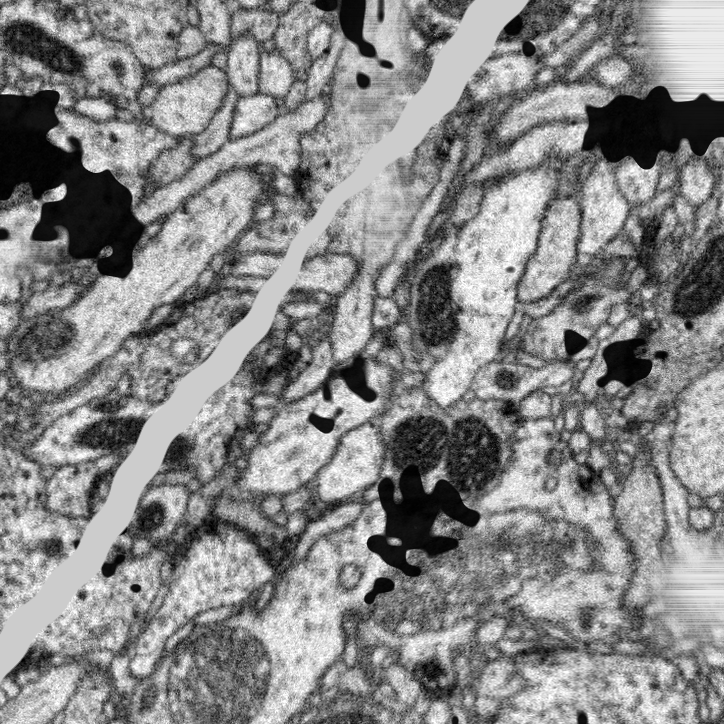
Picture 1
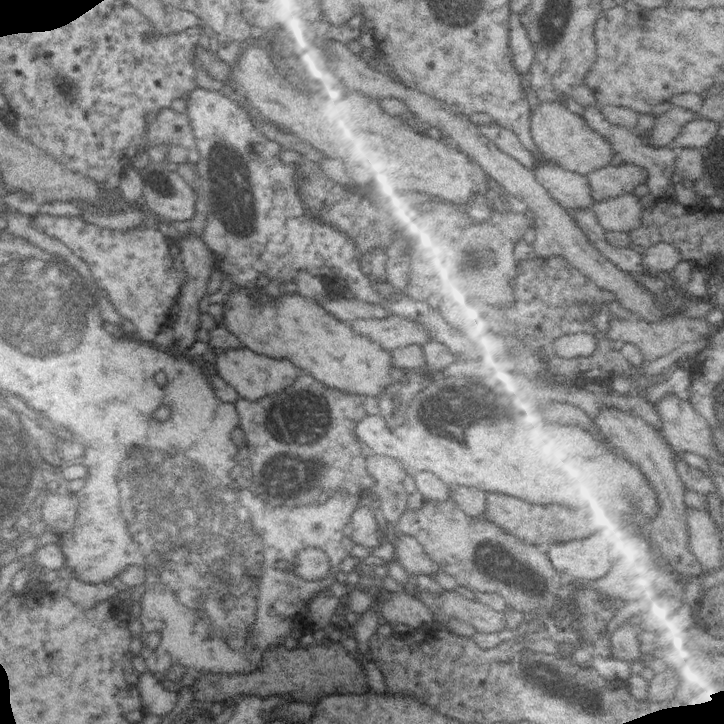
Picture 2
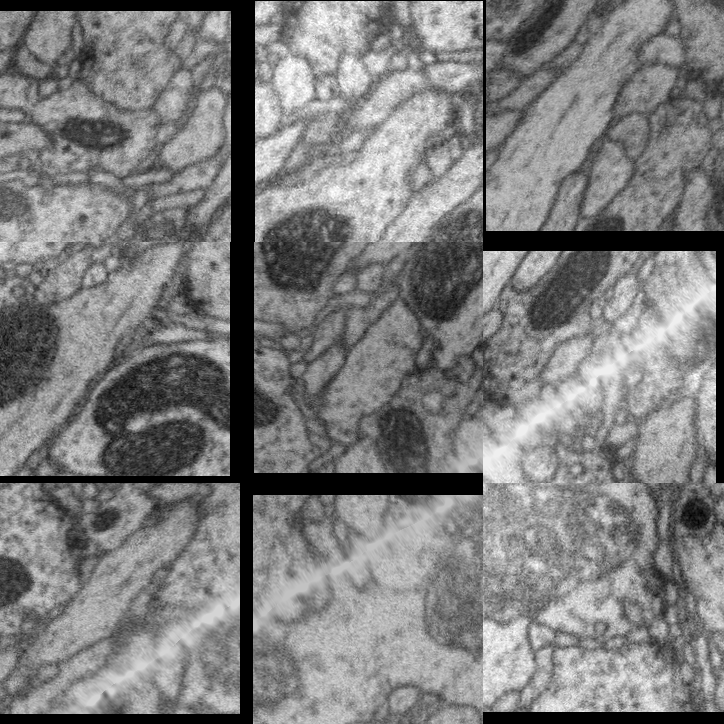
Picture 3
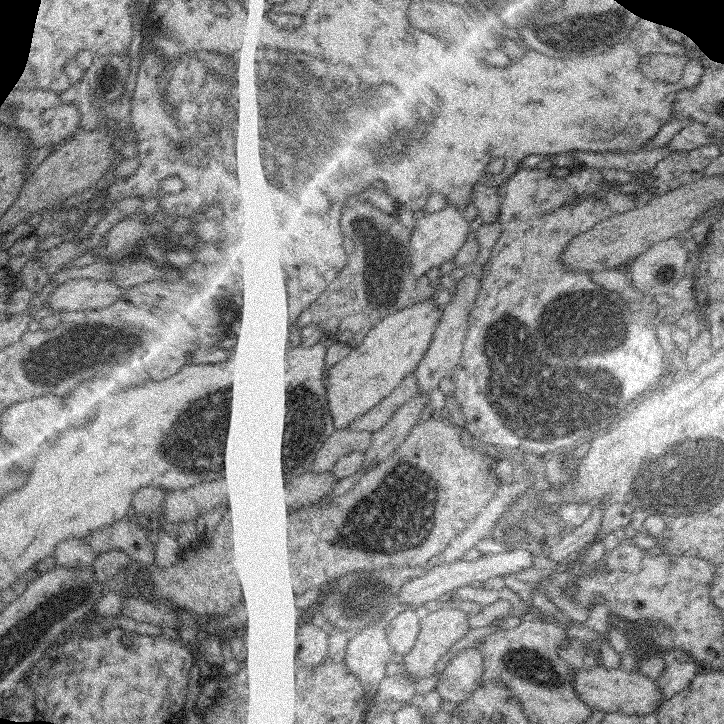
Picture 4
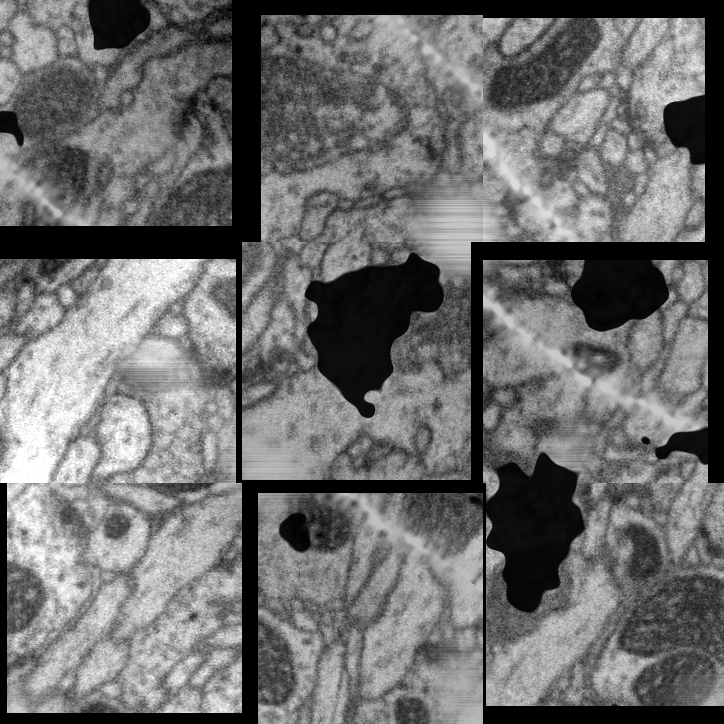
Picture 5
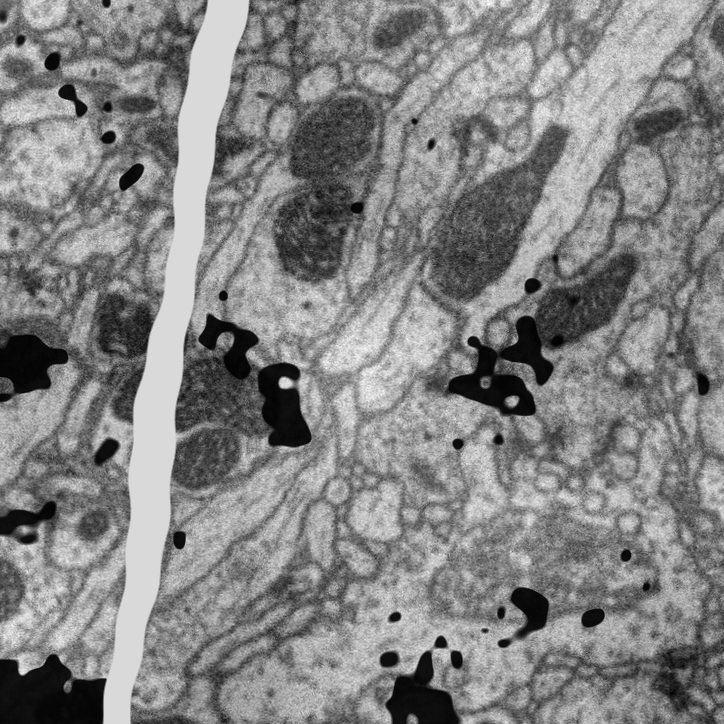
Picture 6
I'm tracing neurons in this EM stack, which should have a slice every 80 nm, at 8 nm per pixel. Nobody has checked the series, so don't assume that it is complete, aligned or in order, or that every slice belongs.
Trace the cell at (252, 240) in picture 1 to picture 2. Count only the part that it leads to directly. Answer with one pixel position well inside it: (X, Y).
(480, 255)

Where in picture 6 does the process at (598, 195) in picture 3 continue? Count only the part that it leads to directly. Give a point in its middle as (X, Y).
(641, 176)

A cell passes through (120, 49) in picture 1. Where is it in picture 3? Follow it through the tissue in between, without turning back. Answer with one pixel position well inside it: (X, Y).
(92, 137)

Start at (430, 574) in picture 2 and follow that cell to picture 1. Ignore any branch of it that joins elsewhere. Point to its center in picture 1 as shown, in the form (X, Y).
(512, 384)

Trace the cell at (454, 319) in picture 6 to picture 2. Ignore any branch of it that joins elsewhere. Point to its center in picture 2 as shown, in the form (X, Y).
(336, 358)

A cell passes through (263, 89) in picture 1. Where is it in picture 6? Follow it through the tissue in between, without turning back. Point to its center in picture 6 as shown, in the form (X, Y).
(319, 83)

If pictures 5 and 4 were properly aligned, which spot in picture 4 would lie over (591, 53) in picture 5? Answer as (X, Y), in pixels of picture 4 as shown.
(37, 345)

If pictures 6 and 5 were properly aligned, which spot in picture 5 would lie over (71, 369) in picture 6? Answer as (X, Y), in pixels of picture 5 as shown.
(582, 606)

